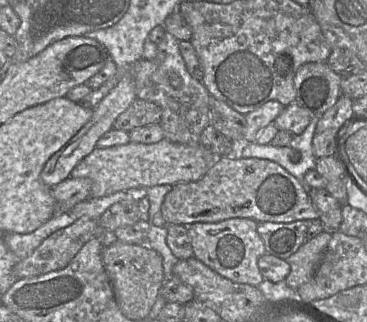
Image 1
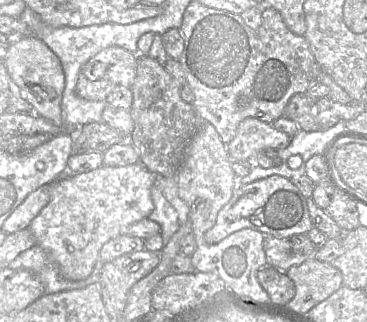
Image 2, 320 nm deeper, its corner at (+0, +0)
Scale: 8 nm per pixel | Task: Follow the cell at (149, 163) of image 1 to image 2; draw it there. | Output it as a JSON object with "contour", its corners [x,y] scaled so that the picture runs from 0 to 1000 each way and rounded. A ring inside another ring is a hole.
{"contour":[[[381,503],[346,516],[286,516],[229,534],[177,540],[142,565],[142,593],[131,630],[74,705],[158,829],[163,854],[191,873],[234,866],[259,832],[270,783],[297,745],[338,727],[338,708],[401,677],[420,652],[411,584],[425,543]]]}

